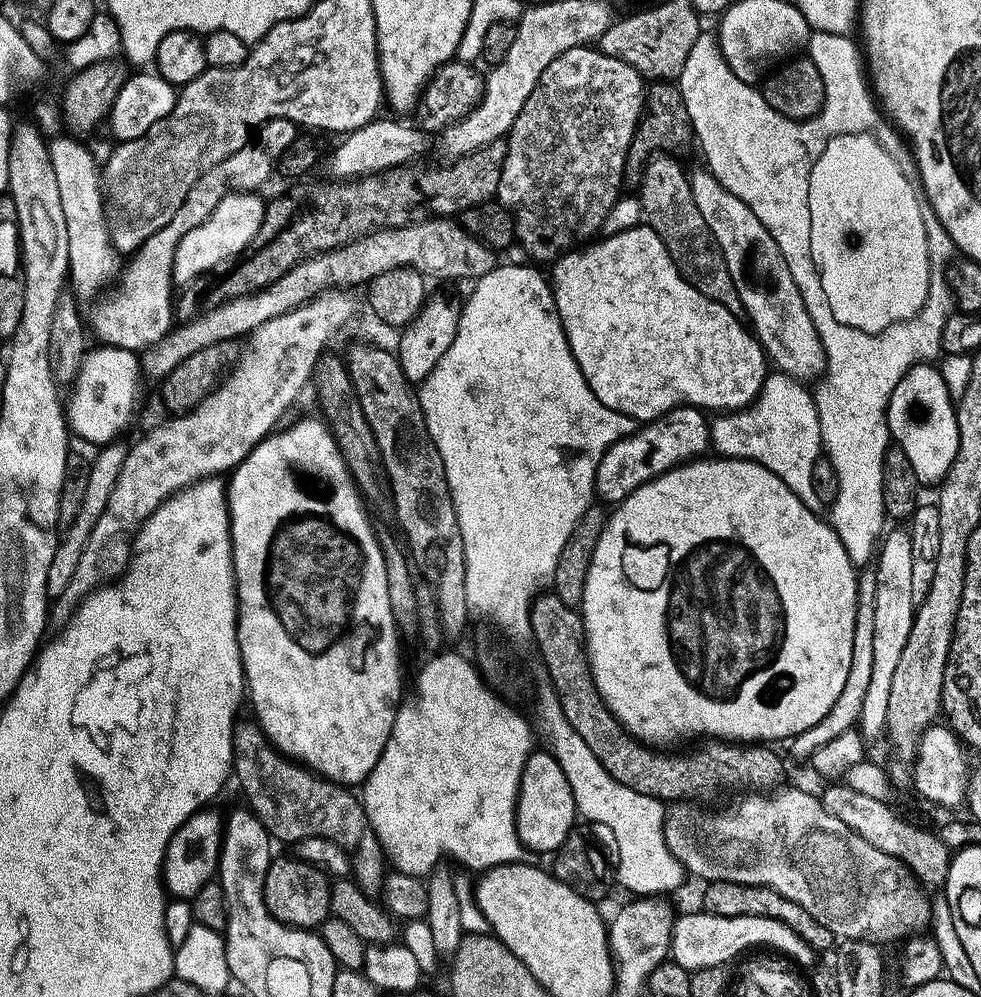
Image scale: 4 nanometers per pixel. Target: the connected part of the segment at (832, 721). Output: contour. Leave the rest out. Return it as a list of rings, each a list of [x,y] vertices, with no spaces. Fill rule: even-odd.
[[[868,570],[860,576],[860,593],[858,594],[858,622],[854,630],[854,656],[850,666],[850,676],[846,678],[846,690],[834,702],[834,710],[818,722],[810,730],[795,737],[791,741],[790,747],[798,759],[804,762],[811,761],[813,756],[826,746],[826,742],[834,742],[834,738],[842,738],[842,734],[853,731],[859,725],[862,718],[862,706],[866,706],[866,694],[870,691],[870,678],[874,678],[874,606],[878,598],[878,582],[875,571]]]

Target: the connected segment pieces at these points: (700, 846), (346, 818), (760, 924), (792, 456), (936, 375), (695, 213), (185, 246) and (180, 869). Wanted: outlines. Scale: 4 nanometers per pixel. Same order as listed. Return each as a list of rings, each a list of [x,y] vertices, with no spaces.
[[[788,787],[771,794],[745,795],[745,800],[729,812],[707,812],[704,809],[707,807],[692,802],[673,803],[664,821],[664,833],[674,858],[678,858],[685,873],[693,872],[703,882],[774,890],[802,906],[810,918],[822,922],[841,941],[865,940],[887,946],[895,940],[904,942],[927,933],[924,931],[932,916],[932,904],[928,892],[912,872],[828,813],[819,795],[811,796],[800,788]]]
[[[254,722],[252,724],[241,723],[235,734],[236,763],[234,774],[238,778],[244,794],[249,802],[249,809],[262,822],[264,829],[267,830],[273,841],[277,843],[295,846],[306,838],[326,839],[340,845],[351,855],[353,867],[353,879],[361,888],[363,893],[371,898],[381,895],[382,885],[388,875],[388,859],[384,849],[374,832],[363,801],[356,795],[350,793],[347,787],[335,784],[316,773],[309,771],[296,761],[281,755],[268,740],[263,729]]]
[[[701,912],[702,914],[688,914],[675,921],[672,933],[672,948],[670,951],[672,960],[682,968],[689,970],[692,974],[705,970],[720,970],[731,960],[739,958],[743,952],[748,952],[751,948],[764,948],[760,950],[771,950],[776,954],[783,954],[791,958],[797,965],[812,964],[818,959],[817,953],[804,941],[798,933],[790,930],[788,926],[771,920],[770,918],[758,918],[757,916],[713,916]]]
[[[783,374],[769,375],[764,389],[749,408],[720,414],[714,420],[714,448],[730,460],[753,460],[770,470],[791,492],[817,514],[825,507],[814,491],[814,468],[822,459],[824,439],[815,395],[801,381]]]
[[[919,364],[917,368],[911,368],[904,373],[902,382],[894,390],[894,394],[888,400],[888,428],[892,432],[895,447],[906,450],[910,462],[914,462],[914,474],[918,474],[921,485],[943,485],[944,479],[950,474],[954,462],[960,453],[960,431],[958,430],[958,411],[954,403],[952,391],[949,390],[944,380],[944,373],[939,367]]]
[[[656,156],[648,164],[648,169],[644,172],[644,185],[638,192],[638,199],[643,205],[643,219],[647,227],[653,228],[658,234],[658,238],[664,240],[664,245],[669,254],[674,258],[674,262],[684,274],[685,280],[700,291],[700,295],[707,300],[712,300],[715,304],[725,304],[732,312],[739,313],[740,295],[736,289],[734,278],[726,266],[726,258],[720,249],[720,241],[710,230],[706,218],[702,218],[702,210],[694,206],[694,194],[692,193],[692,181],[689,173],[684,172],[684,168],[672,156]]]
[[[231,194],[225,197],[217,210],[211,215],[202,226],[196,227],[182,240],[179,244],[179,249],[176,252],[175,258],[175,274],[173,279],[177,285],[186,284],[182,286],[190,286],[192,282],[196,281],[200,276],[212,272],[216,267],[226,263],[228,260],[238,256],[241,257],[246,248],[250,248],[260,230],[265,218],[267,208],[267,201],[263,200],[263,195],[256,194],[249,198],[244,194]]]
[[[201,810],[188,819],[174,834],[164,859],[164,887],[169,897],[195,901],[207,884],[217,879],[220,855],[224,849],[225,821],[213,810]]]

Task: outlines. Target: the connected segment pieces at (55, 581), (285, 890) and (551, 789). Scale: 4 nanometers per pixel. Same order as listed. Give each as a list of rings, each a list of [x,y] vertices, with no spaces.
[[[113,442],[99,449],[100,457],[95,461],[91,461],[88,469],[88,477],[90,478],[90,486],[86,486],[86,499],[82,502],[82,510],[78,510],[78,518],[67,525],[66,531],[63,533],[58,550],[54,554],[54,566],[50,566],[50,574],[48,575],[48,594],[49,597],[58,598],[62,594],[66,594],[66,590],[70,590],[70,582],[74,582],[74,574],[78,574],[78,565],[82,562],[82,554],[86,554],[86,546],[90,542],[90,534],[94,534],[94,526],[98,526],[98,518],[102,518],[102,514],[106,510],[106,506],[110,502],[110,494],[114,494],[114,486],[118,486],[118,477],[122,474],[122,466],[126,462],[129,449],[123,448],[123,443]]]
[[[291,855],[273,859],[270,870],[266,874],[264,901],[266,910],[278,922],[291,928],[320,930],[332,916],[331,894],[333,881],[321,869],[293,858]]]
[[[536,750],[526,762],[525,772],[521,778],[520,798],[517,802],[516,829],[520,841],[529,853],[552,852],[559,853],[573,835],[572,828],[578,821],[574,790],[552,753],[547,750]]]

